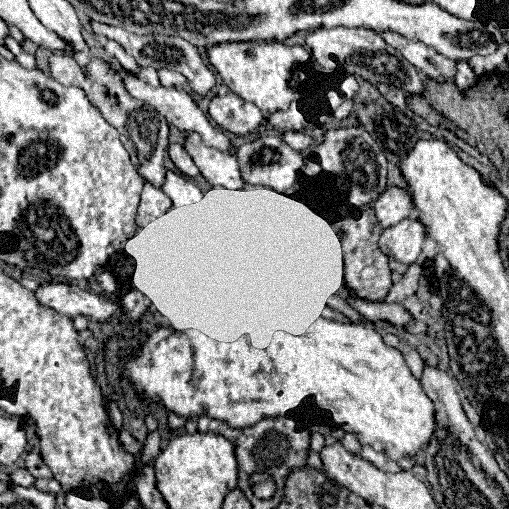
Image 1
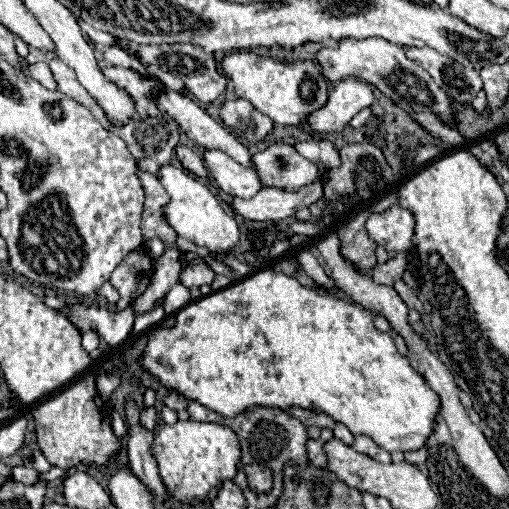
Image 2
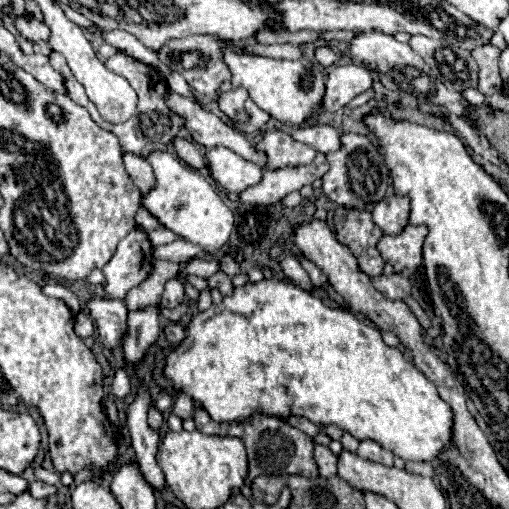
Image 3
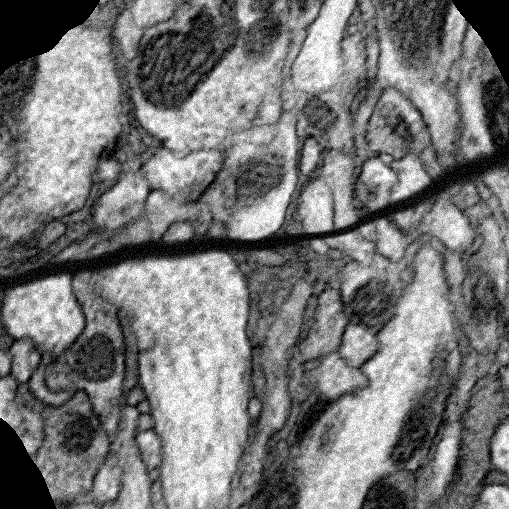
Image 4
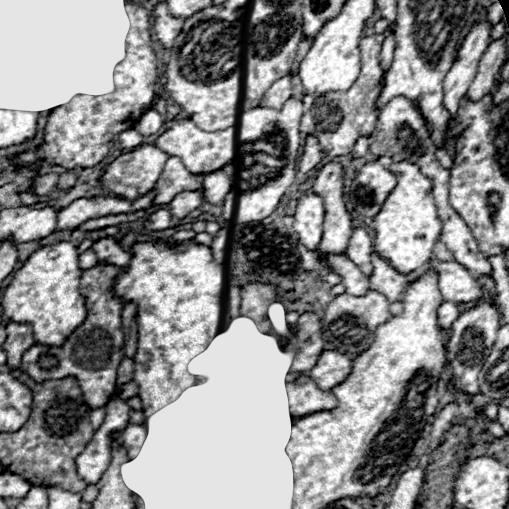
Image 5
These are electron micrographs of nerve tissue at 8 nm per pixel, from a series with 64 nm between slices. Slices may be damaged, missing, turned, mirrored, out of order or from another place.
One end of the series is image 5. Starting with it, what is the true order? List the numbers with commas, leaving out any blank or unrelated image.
5, 4, 3, 2, 1

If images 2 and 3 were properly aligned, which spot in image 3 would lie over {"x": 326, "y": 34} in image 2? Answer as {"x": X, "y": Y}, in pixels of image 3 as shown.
{"x": 320, "y": 24}

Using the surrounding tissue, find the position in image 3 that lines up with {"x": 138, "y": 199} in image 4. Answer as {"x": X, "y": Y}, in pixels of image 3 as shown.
{"x": 124, "y": 317}

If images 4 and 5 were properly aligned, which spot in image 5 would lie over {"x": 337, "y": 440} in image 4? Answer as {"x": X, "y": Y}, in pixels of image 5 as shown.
{"x": 298, "y": 452}

